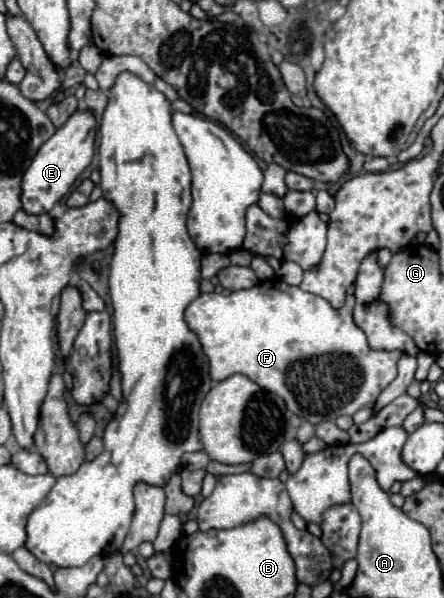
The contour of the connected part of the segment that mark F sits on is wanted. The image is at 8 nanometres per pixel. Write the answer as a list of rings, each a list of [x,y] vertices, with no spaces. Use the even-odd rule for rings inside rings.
[[[273,277],[229,295],[201,293],[185,309],[185,321],[199,337],[203,353],[209,359],[211,381],[217,383],[231,373],[243,373],[259,387],[283,397],[291,413],[317,425],[321,421],[333,421],[339,415],[353,415],[363,405],[377,401],[379,393],[397,377],[397,361],[403,353],[371,349],[367,335],[353,321],[353,305],[353,289],[349,289],[343,309],[333,309],[323,297],[315,297]]]

